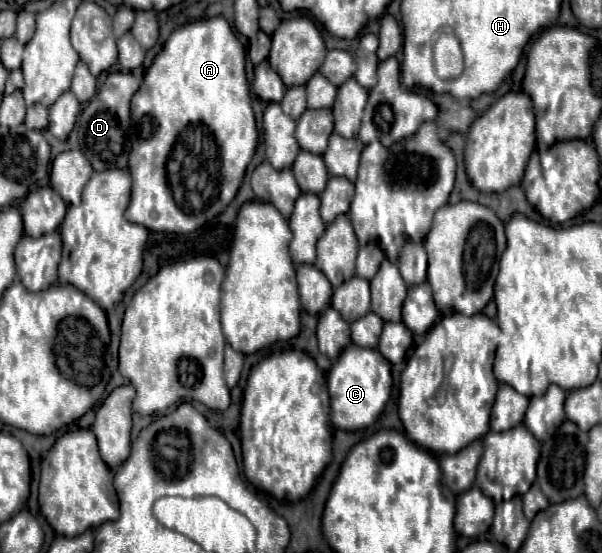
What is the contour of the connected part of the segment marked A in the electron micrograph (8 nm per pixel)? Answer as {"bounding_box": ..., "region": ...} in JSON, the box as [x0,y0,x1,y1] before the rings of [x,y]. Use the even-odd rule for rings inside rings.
{"bounding_box":[126,16,258,234],"region":[[[222,16],[184,24],[170,34],[162,52],[154,58],[152,66],[146,70],[146,76],[144,76],[144,82],[142,82],[138,94],[134,94],[134,98],[132,98],[132,122],[136,128],[136,140],[132,144],[130,162],[128,162],[128,170],[132,174],[132,200],[126,210],[126,218],[130,222],[142,224],[154,232],[180,232],[180,234],[194,232],[200,226],[204,226],[206,222],[210,222],[212,218],[216,218],[234,200],[234,196],[240,188],[240,182],[244,178],[246,166],[252,160],[256,144],[258,144],[258,130],[256,130],[256,120],[254,120],[254,112],[250,106],[250,88],[248,88],[246,72],[244,72],[244,62],[246,62],[246,52],[244,52],[240,40],[234,36],[226,18],[222,18]]]}

